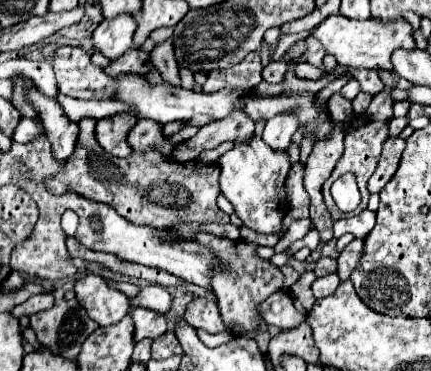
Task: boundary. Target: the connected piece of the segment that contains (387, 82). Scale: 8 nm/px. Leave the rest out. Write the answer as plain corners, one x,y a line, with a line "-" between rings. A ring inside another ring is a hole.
377,71
384,85
387,87
397,87
402,90
408,90
413,83
403,79
392,71

